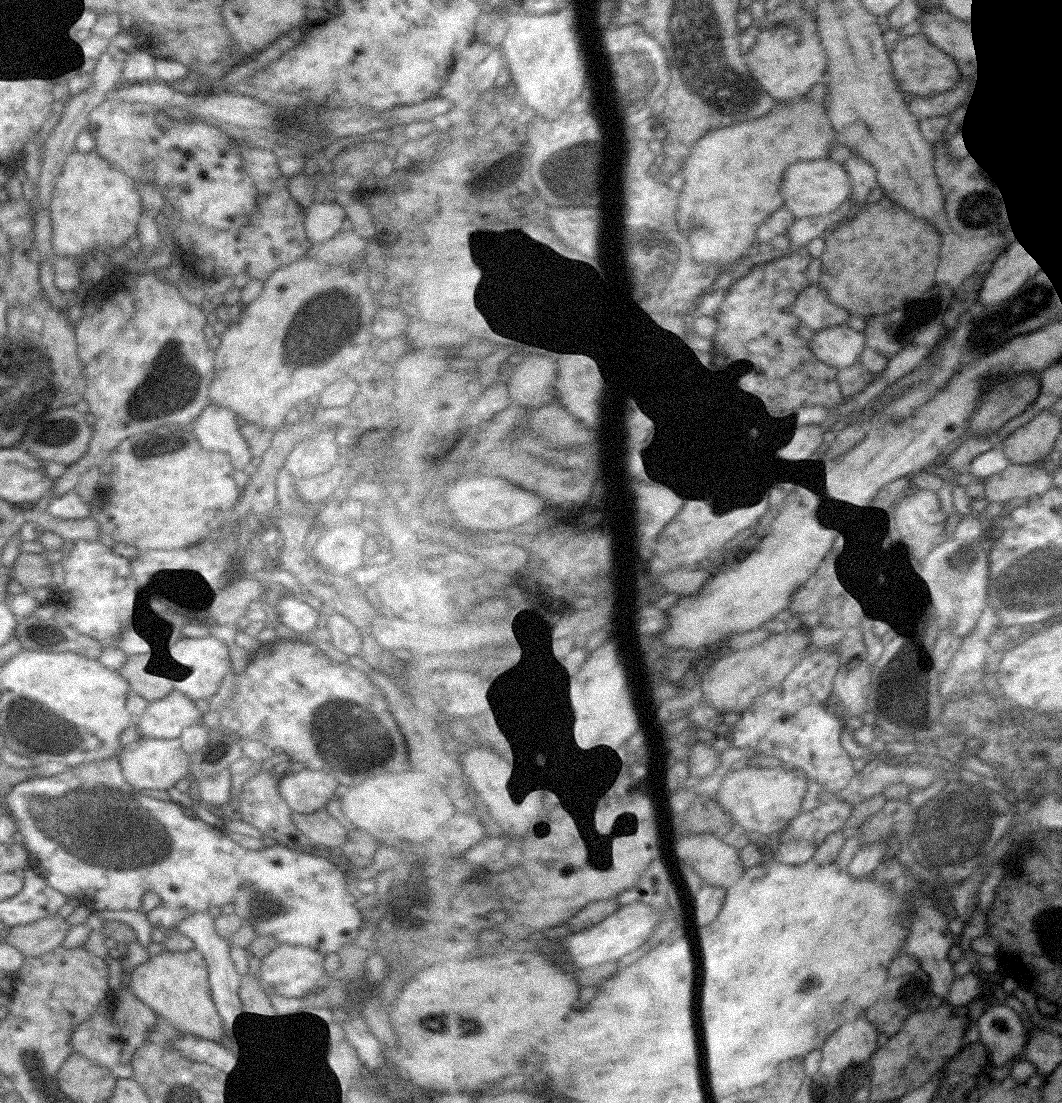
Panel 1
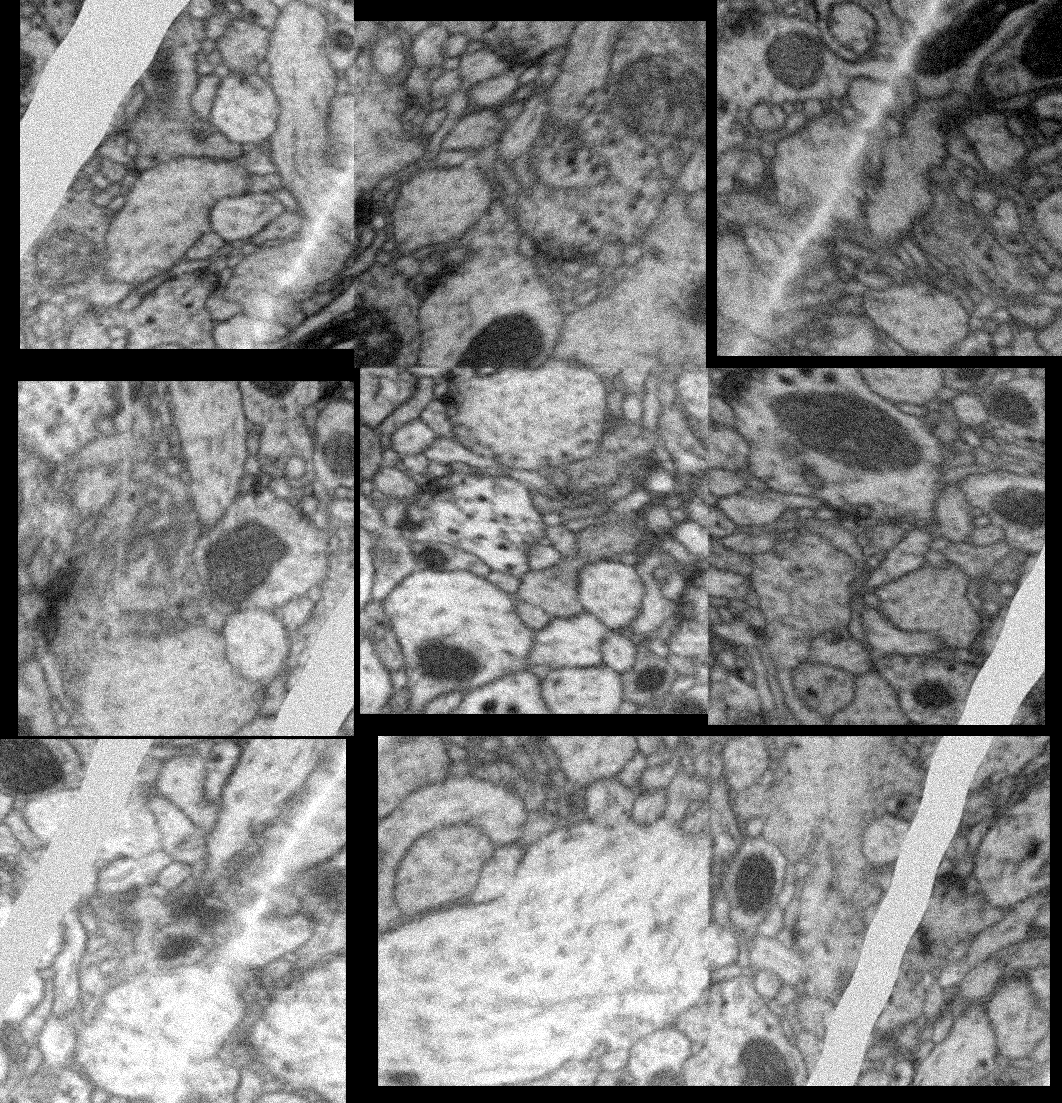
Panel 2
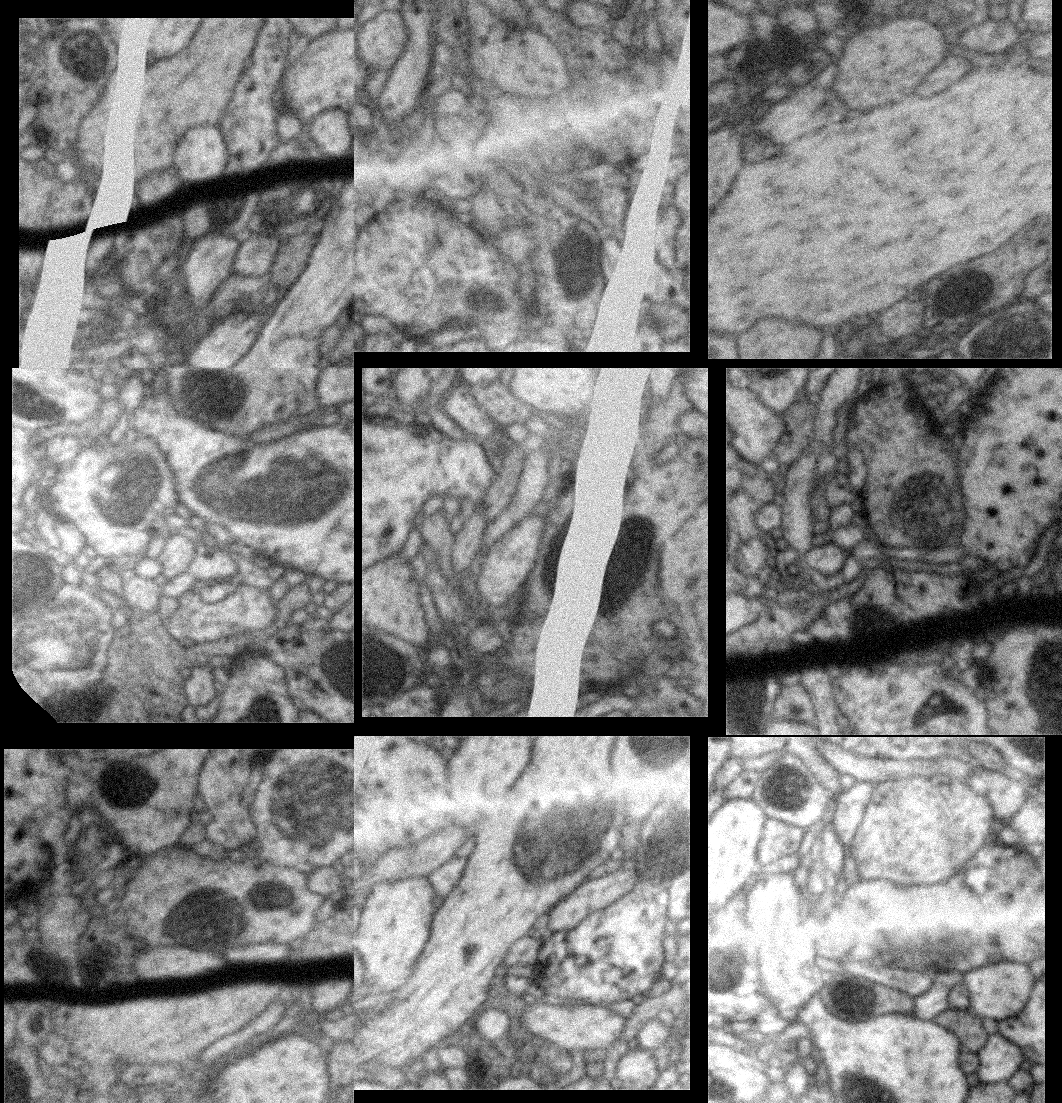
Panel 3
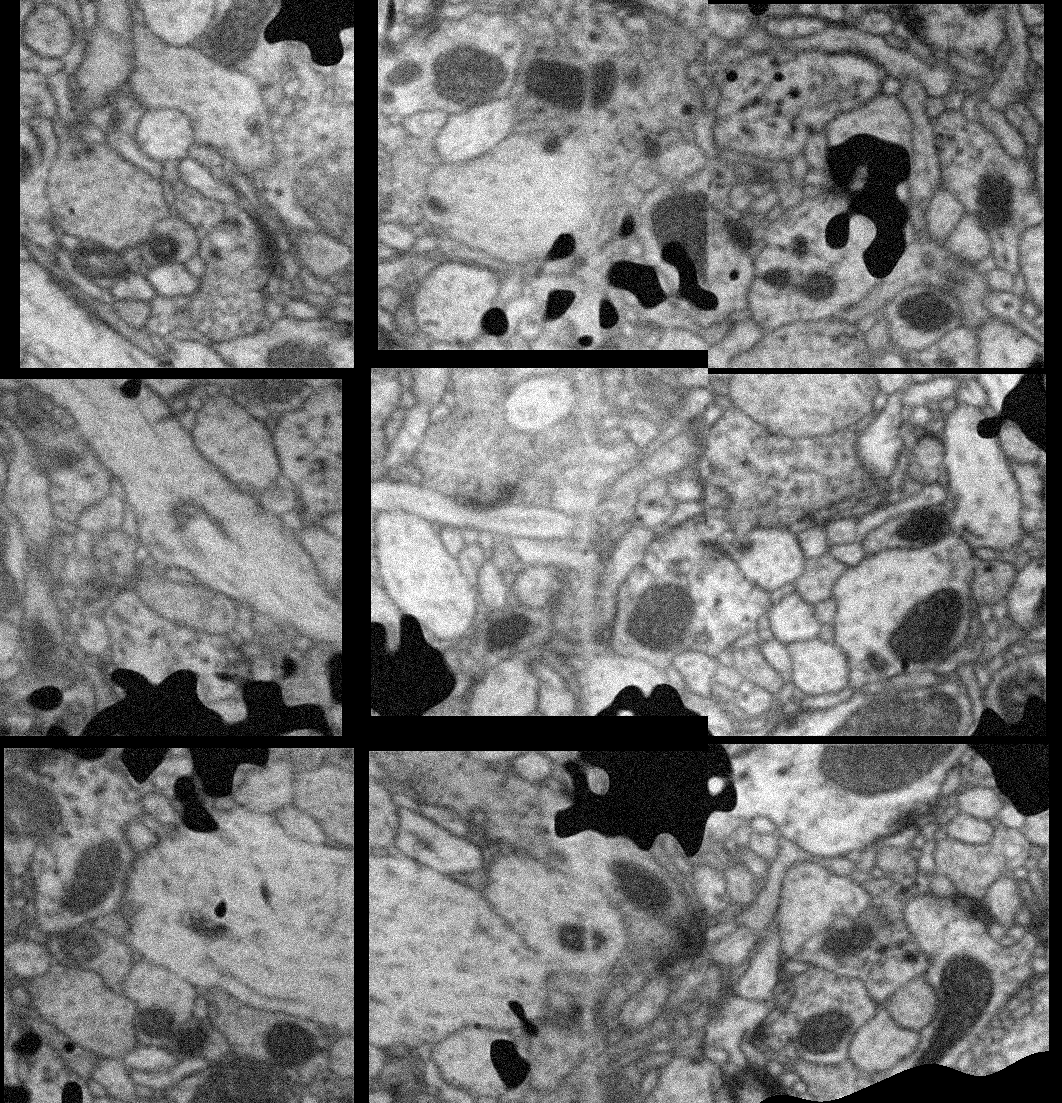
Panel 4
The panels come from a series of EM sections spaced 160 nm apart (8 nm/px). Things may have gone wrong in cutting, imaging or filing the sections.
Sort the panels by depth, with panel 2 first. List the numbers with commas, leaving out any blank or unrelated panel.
2, 1, 4, 3

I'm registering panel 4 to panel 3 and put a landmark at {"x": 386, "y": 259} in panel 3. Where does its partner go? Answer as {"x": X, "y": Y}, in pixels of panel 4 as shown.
{"x": 717, "y": 585}

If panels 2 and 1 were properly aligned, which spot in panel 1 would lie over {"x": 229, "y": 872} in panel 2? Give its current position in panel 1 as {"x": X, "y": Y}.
{"x": 537, "y": 857}

